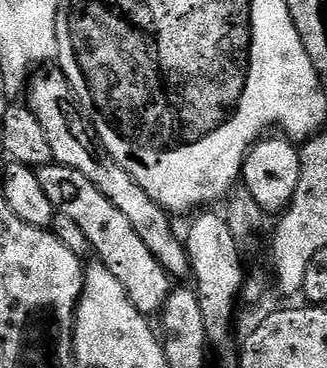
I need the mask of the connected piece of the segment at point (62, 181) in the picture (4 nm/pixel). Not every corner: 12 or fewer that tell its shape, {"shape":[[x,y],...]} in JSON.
{"shape":[[80,171],[37,174],[76,219],[132,307],[157,314],[172,278],[128,218]]}

